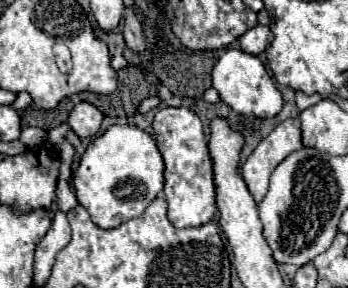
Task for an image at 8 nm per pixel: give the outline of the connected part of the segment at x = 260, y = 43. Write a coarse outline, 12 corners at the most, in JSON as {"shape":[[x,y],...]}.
{"shape":[[257,24],[239,38],[241,50],[265,52],[273,40],[267,26]]}

